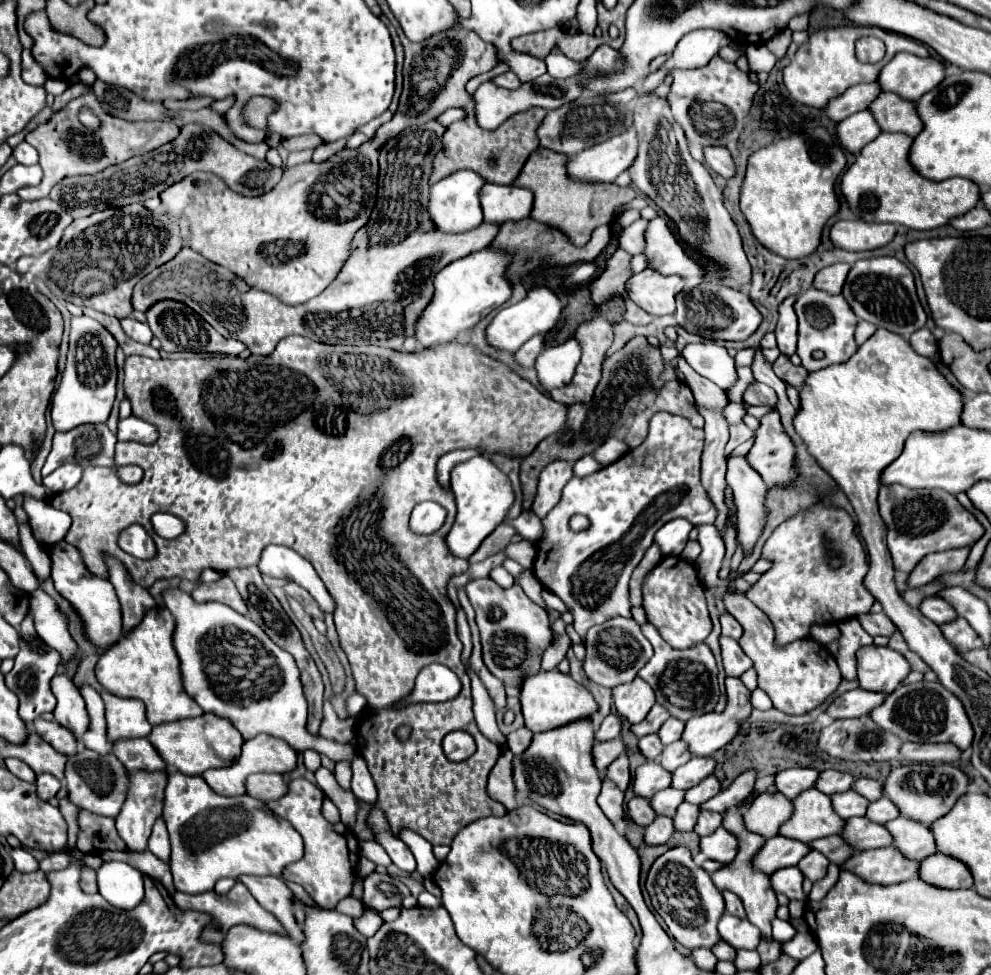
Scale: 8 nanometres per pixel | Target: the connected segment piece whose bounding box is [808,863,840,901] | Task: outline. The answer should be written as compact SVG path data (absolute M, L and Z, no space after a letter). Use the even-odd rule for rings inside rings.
M830 863L826 876L813 883L811 892L808 896L810 901L822 900L827 892L835 885L838 880L840 868L837 864Z

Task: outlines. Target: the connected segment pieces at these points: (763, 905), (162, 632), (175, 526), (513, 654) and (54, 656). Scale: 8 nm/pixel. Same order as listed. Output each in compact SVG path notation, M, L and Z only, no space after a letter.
M757 794L751 796L751 798L747 798L747 802L737 804L737 806L731 806L731 808L727 808L727 810L723 812L723 828L725 828L727 832L731 832L731 834L737 838L737 842L739 842L739 852L737 852L737 856L733 858L733 862L729 862L729 864L725 864L723 868L719 868L717 872L713 872L711 878L713 878L715 886L717 886L721 892L723 892L723 890L731 890L733 894L737 894L737 896L743 900L743 904L745 904L749 922L755 924L755 926L761 930L761 934L771 936L771 920L775 918L775 910L777 910L777 906L779 906L779 904L777 904L777 894L775 894L775 890L773 890L773 886L771 886L769 874L757 870L757 868L751 864L753 858L755 858L755 854L763 848L763 844L765 844L767 838L761 836L761 834L755 834L755 832L747 830L747 828L745 828L745 822L743 822L743 814L749 810L749 806L753 804L755 798L757 798Z
M165 606L151 608L141 624L125 632L117 644L109 646L95 666L95 676L103 688L115 696L139 698L147 706L147 720L155 726L169 720L193 718L203 714L199 704L191 700L181 682L181 662L173 646L175 618Z
M157 512L151 516L151 524L153 530L161 536L161 538L177 538L185 532L185 522L181 522L181 518L167 514L167 512Z
M481 578L467 584L467 594L477 612L477 626L481 630L483 642L483 660L487 668L505 682L507 696L519 696L523 680L541 670L541 656L553 642L547 612L537 606L519 584L501 588L491 578Z
M21 640L21 652L15 656L15 666L9 674L5 674L5 684L11 692L17 694L19 698L19 716L25 724L31 724L35 718L39 718L45 712L53 712L55 710L55 696L51 692L51 678L57 674L59 670L59 662L61 656L59 652L55 652L53 648L47 648L47 654L37 654L33 652L23 640Z

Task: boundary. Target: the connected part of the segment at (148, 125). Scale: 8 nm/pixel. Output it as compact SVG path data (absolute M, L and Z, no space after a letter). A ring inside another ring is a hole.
M89 90L87 94L71 100L63 110L53 114L53 118L39 126L37 130L27 134L27 142L39 152L39 164L45 172L43 182L39 186L19 188L17 194L25 200L39 200L49 194L49 190L63 178L75 176L75 174L93 174L99 172L111 164L125 162L131 156L139 156L145 152L151 152L155 148L173 141L179 135L179 128L171 120L155 120L155 122L127 122L115 116L109 116L99 106L95 94ZM91 104L93 112L101 118L101 130L91 132L77 120L77 112L81 106Z

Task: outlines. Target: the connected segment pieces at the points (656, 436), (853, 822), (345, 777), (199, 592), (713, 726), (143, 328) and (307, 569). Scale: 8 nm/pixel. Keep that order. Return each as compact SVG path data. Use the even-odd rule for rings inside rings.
M657 412L649 424L647 440L629 450L627 456L619 458L615 464L605 466L603 470L585 476L573 478L563 488L561 502L549 512L543 520L545 538L537 544L537 560L535 560L535 576L549 592L563 598L575 616L573 628L583 638L587 630L595 624L603 624L615 616L631 616L629 602L629 580L637 564L641 562L645 550L653 544L655 532L675 518L685 518L695 526L713 524L717 518L717 508L701 484L701 452L703 452L705 432L693 428L691 422L683 416L675 416L669 412ZM573 514L583 514L589 518L589 528L581 532L573 532L569 528L569 518Z
M851 818L847 820L847 828L843 828L841 836L847 836L849 844L855 844L857 850L883 848L893 844L893 836L883 824L871 822L869 818Z
M343 760L343 762L337 762L335 764L335 778L337 782L349 790L349 784L351 784L351 762L349 760Z
M223 574L221 580L217 580L217 582L199 584L199 586L193 590L191 598L193 598L195 602L223 602L223 604L231 606L233 610L237 610L239 614L247 614L247 606L245 606L245 602L243 602L239 590L235 588L233 580L231 580L227 574Z
M726 677L725 679L727 706L723 712L709 712L705 716L699 716L699 718L691 718L685 726L685 732L683 732L683 740L687 740L689 748L693 754L697 756L713 756L721 746L729 744L735 734L739 732L741 724L749 718L753 706L751 706L751 690L741 682L741 678Z
M129 316L129 318L123 318L123 320L121 320L121 326L123 326L125 334L127 334L129 338L137 340L137 342L149 344L149 342L151 342L151 338L153 338L153 334L151 334L149 326L147 326L147 324L143 324L143 322L139 322L139 320L135 320L135 318L131 318L131 316Z
M267 546L261 554L257 568L261 570L261 574L297 582L311 592L323 612L333 612L333 598L329 596L325 584L317 576L311 562L307 562L295 550L287 546Z

